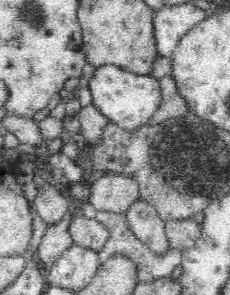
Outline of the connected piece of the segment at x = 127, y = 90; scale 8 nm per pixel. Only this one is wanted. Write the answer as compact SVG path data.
M114 64L96 67L93 76L85 83L92 94L92 103L110 123L130 131L150 123L162 101L160 82L152 74L138 75Z

